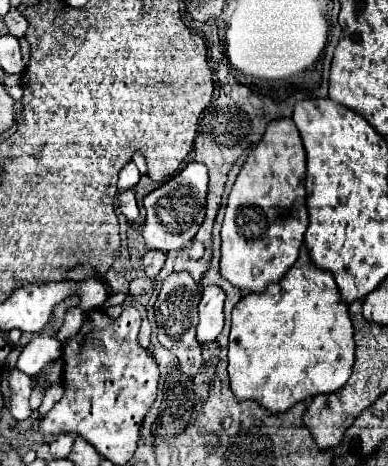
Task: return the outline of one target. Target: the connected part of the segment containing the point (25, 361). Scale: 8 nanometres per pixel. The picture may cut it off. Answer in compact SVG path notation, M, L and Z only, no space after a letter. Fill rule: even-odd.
M34 336L20 352L16 368L26 372L28 376L36 376L50 360L60 358L62 344L50 336Z

